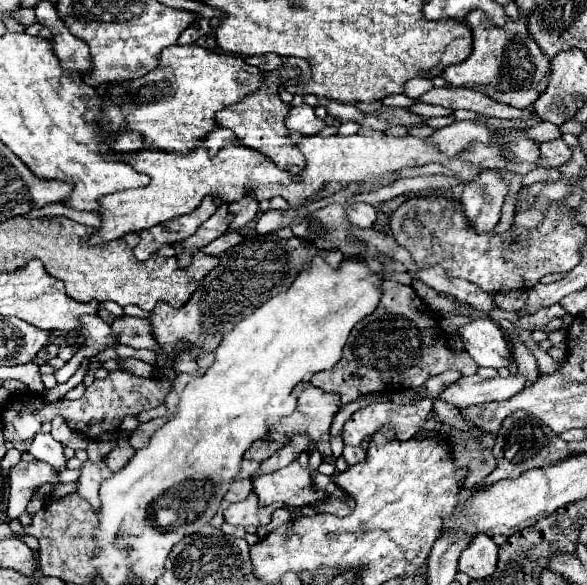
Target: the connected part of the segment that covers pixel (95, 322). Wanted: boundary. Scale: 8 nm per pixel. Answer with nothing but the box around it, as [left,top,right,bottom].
[79,315,119,355]

